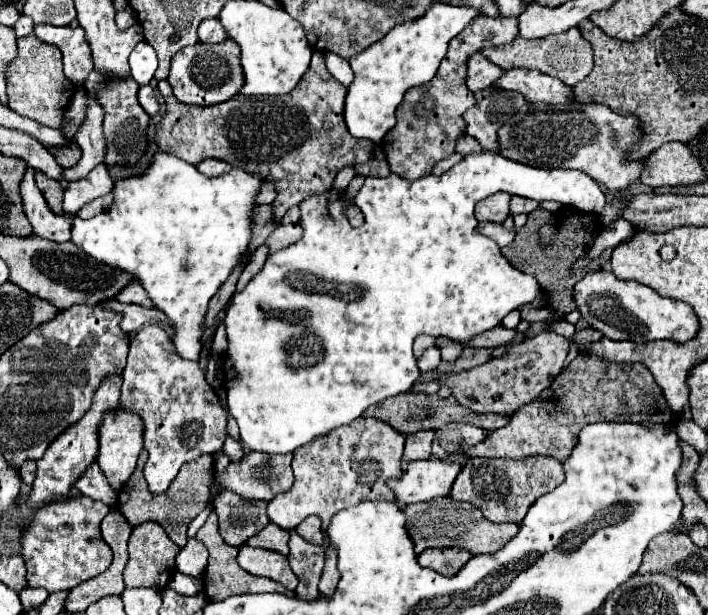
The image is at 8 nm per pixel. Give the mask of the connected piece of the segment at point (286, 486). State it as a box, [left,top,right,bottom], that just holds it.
[210,451,294,503]

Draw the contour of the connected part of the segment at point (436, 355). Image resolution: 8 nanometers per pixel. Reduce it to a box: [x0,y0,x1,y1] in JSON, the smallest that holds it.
[418,347,440,373]

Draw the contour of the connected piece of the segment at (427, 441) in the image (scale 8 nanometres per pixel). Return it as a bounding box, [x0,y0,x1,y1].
[402,431,434,471]

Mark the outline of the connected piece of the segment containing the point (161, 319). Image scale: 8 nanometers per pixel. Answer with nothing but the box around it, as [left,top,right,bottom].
[100,299,172,335]

